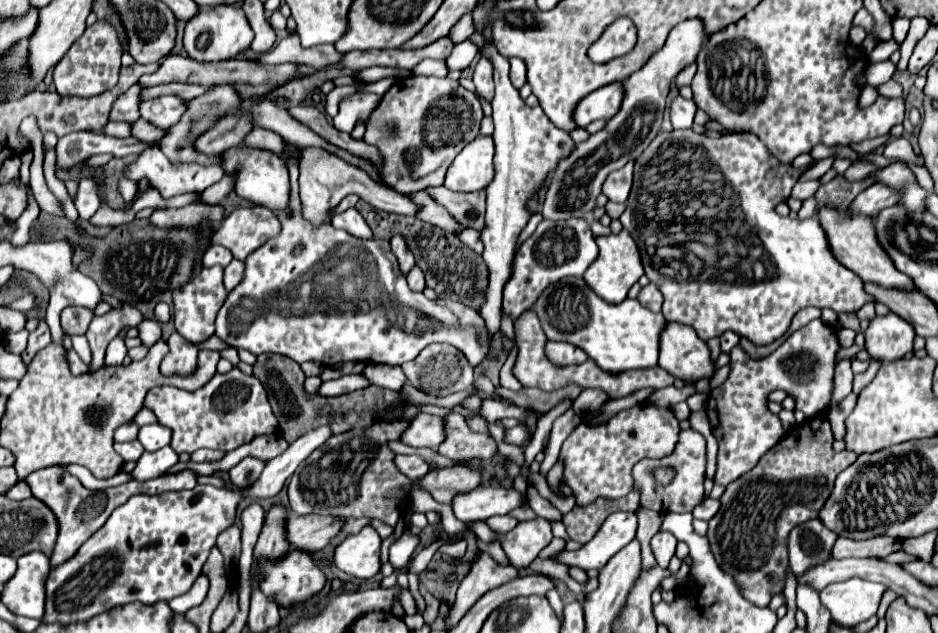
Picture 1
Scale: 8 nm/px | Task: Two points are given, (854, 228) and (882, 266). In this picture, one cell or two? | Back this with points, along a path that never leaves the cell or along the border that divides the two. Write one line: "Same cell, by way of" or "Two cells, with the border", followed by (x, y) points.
Same cell, by way of (872, 246)

